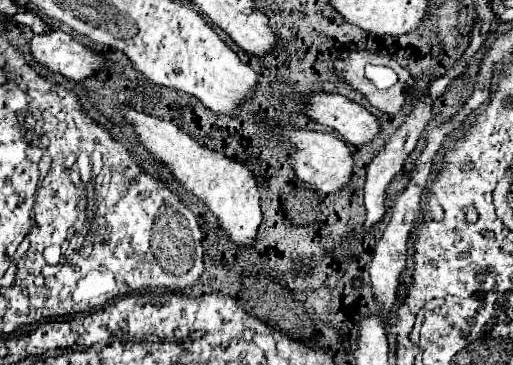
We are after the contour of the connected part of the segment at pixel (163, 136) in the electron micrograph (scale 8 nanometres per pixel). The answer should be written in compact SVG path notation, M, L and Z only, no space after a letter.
M122 108L122 114L134 124L134 132L138 140L146 146L146 150L152 152L152 156L158 162L172 168L180 184L184 184L188 190L192 190L192 194L196 194L198 198L206 202L206 206L220 220L220 226L230 236L230 240L246 248L252 246L258 226L262 222L260 196L258 196L258 186L256 186L252 170L246 164L228 158L224 152L212 150L192 140L176 124L146 116L144 112L136 112L130 108Z

